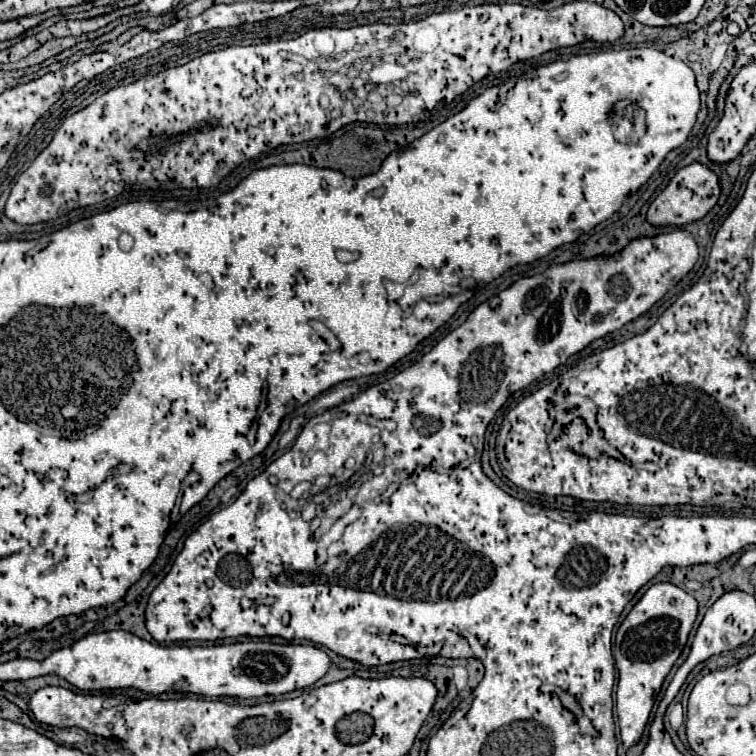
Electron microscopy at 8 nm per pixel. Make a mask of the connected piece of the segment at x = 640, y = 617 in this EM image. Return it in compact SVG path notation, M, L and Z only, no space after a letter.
M661 582L653 584L621 622L613 646L615 666L619 670L615 708L619 718L621 740L627 748L641 738L651 708L655 704L655 696L659 694L665 676L673 668L683 646L687 644L687 636L693 628L695 618L697 600L675 584Z

